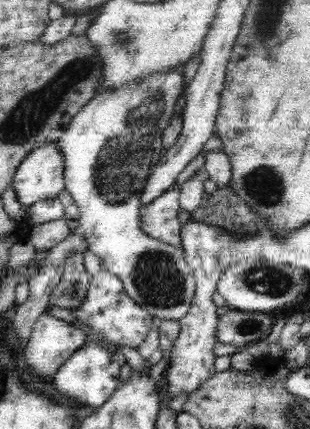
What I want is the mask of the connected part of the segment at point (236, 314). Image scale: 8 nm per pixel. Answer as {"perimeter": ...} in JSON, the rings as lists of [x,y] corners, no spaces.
{"perimeter":[[[231,310],[217,321],[217,341],[243,349],[266,339],[274,324],[266,312]]]}

